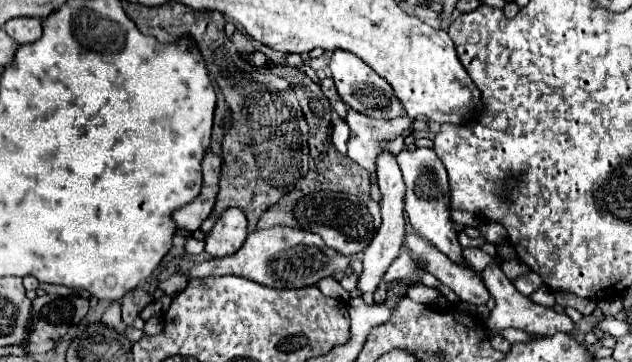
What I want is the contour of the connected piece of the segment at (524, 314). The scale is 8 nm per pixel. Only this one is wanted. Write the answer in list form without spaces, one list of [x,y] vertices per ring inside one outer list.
[[[488,264],[484,270],[482,270],[482,280],[484,280],[484,286],[488,288],[488,292],[492,294],[492,298],[496,300],[496,308],[492,310],[486,326],[492,330],[492,332],[500,332],[502,328],[520,328],[528,334],[536,334],[536,336],[550,336],[550,334],[556,334],[556,332],[566,332],[570,334],[572,328],[574,328],[574,322],[566,316],[566,314],[558,314],[554,312],[552,308],[546,308],[546,306],[540,306],[540,304],[534,304],[528,296],[522,296],[514,284],[506,278],[506,274],[502,272],[502,268],[498,264]]]

